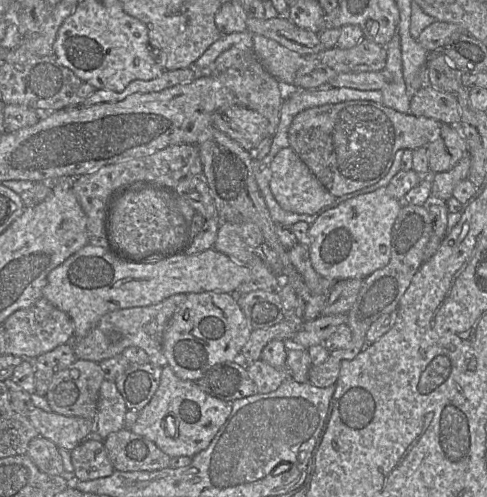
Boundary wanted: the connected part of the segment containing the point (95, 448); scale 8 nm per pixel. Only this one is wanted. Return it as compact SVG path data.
M83 441L71 451L71 461L74 473L81 481L108 477L115 471L102 441Z

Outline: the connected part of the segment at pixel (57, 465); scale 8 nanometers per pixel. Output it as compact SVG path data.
M38 435L29 442L26 455L45 474L62 475L64 472L63 461L58 447L42 436Z

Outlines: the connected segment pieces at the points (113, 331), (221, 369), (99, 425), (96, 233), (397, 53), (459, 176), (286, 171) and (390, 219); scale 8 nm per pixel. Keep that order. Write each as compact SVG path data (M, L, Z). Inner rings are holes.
M174 294L155 305L118 309L107 313L85 337L76 338L73 335L66 344L72 347L77 359L97 363L122 354L130 346L136 346L147 353L149 362L164 367L167 359L162 351L163 334L173 314L185 301L186 295Z
M238 357L235 361L212 366L195 382L207 394L226 402L233 402L257 393L246 365Z
M104 379L99 390L94 432L105 439L111 433L123 429L127 410L115 382Z
M176 144L151 155L105 165L93 172L75 177L72 190L87 218L89 243L101 246L105 243L104 203L110 196L110 192L117 186L133 180L147 179L176 187L182 179L192 176L202 176L199 148L194 144Z
M396 33L386 45L385 75L388 83L382 88L382 104L401 113L410 113L410 97L403 78L400 37Z
M467 154L451 170L435 174L429 203L446 203L456 185L468 177L470 165L470 156Z
M290 146L281 149L273 158L271 162L271 173L271 192L278 204L285 211L312 215L323 207L332 204L336 199L336 197L321 184Z
M385 187L350 198L331 208L310 225L308 251L317 274L329 281L364 279L390 261L391 233L403 201L391 197Z

